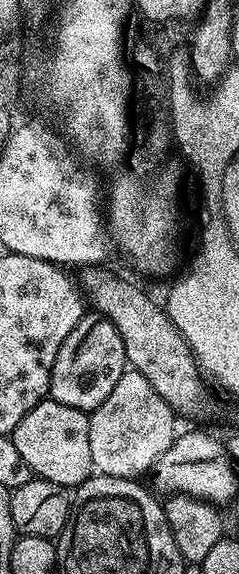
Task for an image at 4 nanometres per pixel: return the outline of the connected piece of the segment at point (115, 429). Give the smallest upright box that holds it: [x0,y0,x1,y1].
[89,368,177,480]

